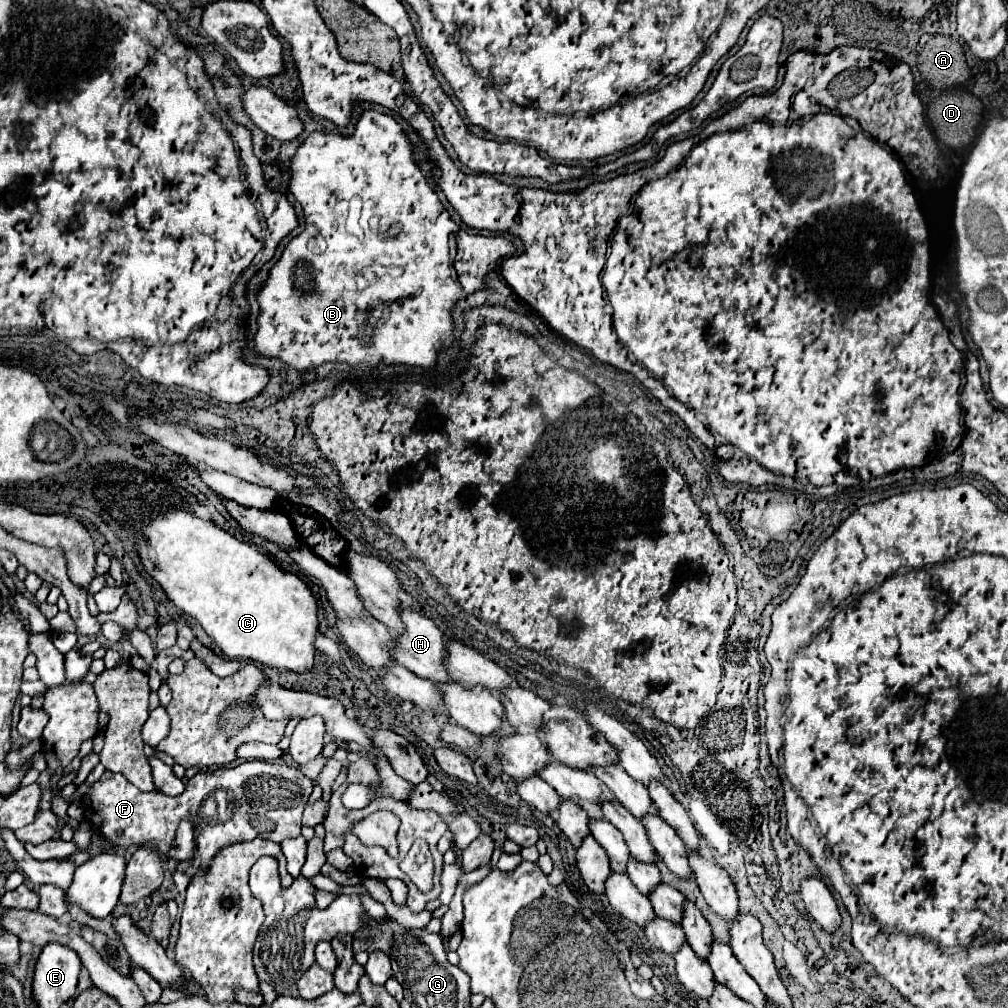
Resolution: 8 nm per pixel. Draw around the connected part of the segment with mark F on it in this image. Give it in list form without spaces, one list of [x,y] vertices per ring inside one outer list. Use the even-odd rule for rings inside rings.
[[[243,762],[235,768],[219,768],[213,772],[199,772],[187,782],[181,796],[167,796],[161,790],[143,792],[137,790],[123,774],[105,772],[87,794],[81,798],[85,820],[93,824],[105,838],[121,848],[141,844],[167,856],[181,818],[187,818],[195,826],[197,852],[193,864],[177,862],[177,868],[189,876],[203,874],[211,858],[223,846],[253,840],[257,836],[283,842],[301,834],[301,814],[313,792],[313,782],[305,778],[297,768],[281,766],[273,762]],[[259,804],[271,808],[259,808]]]

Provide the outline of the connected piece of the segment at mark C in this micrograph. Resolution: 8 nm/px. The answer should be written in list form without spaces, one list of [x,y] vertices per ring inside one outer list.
[[[169,510],[157,514],[149,524],[143,526],[145,548],[137,546],[147,574],[165,590],[165,596],[181,608],[185,614],[193,616],[209,638],[227,654],[229,658],[245,658],[265,666],[307,672],[313,668],[315,658],[315,634],[317,630],[317,602],[307,584],[291,572],[277,568],[273,560],[257,552],[251,544],[239,542],[217,524],[197,518],[185,510]]]

